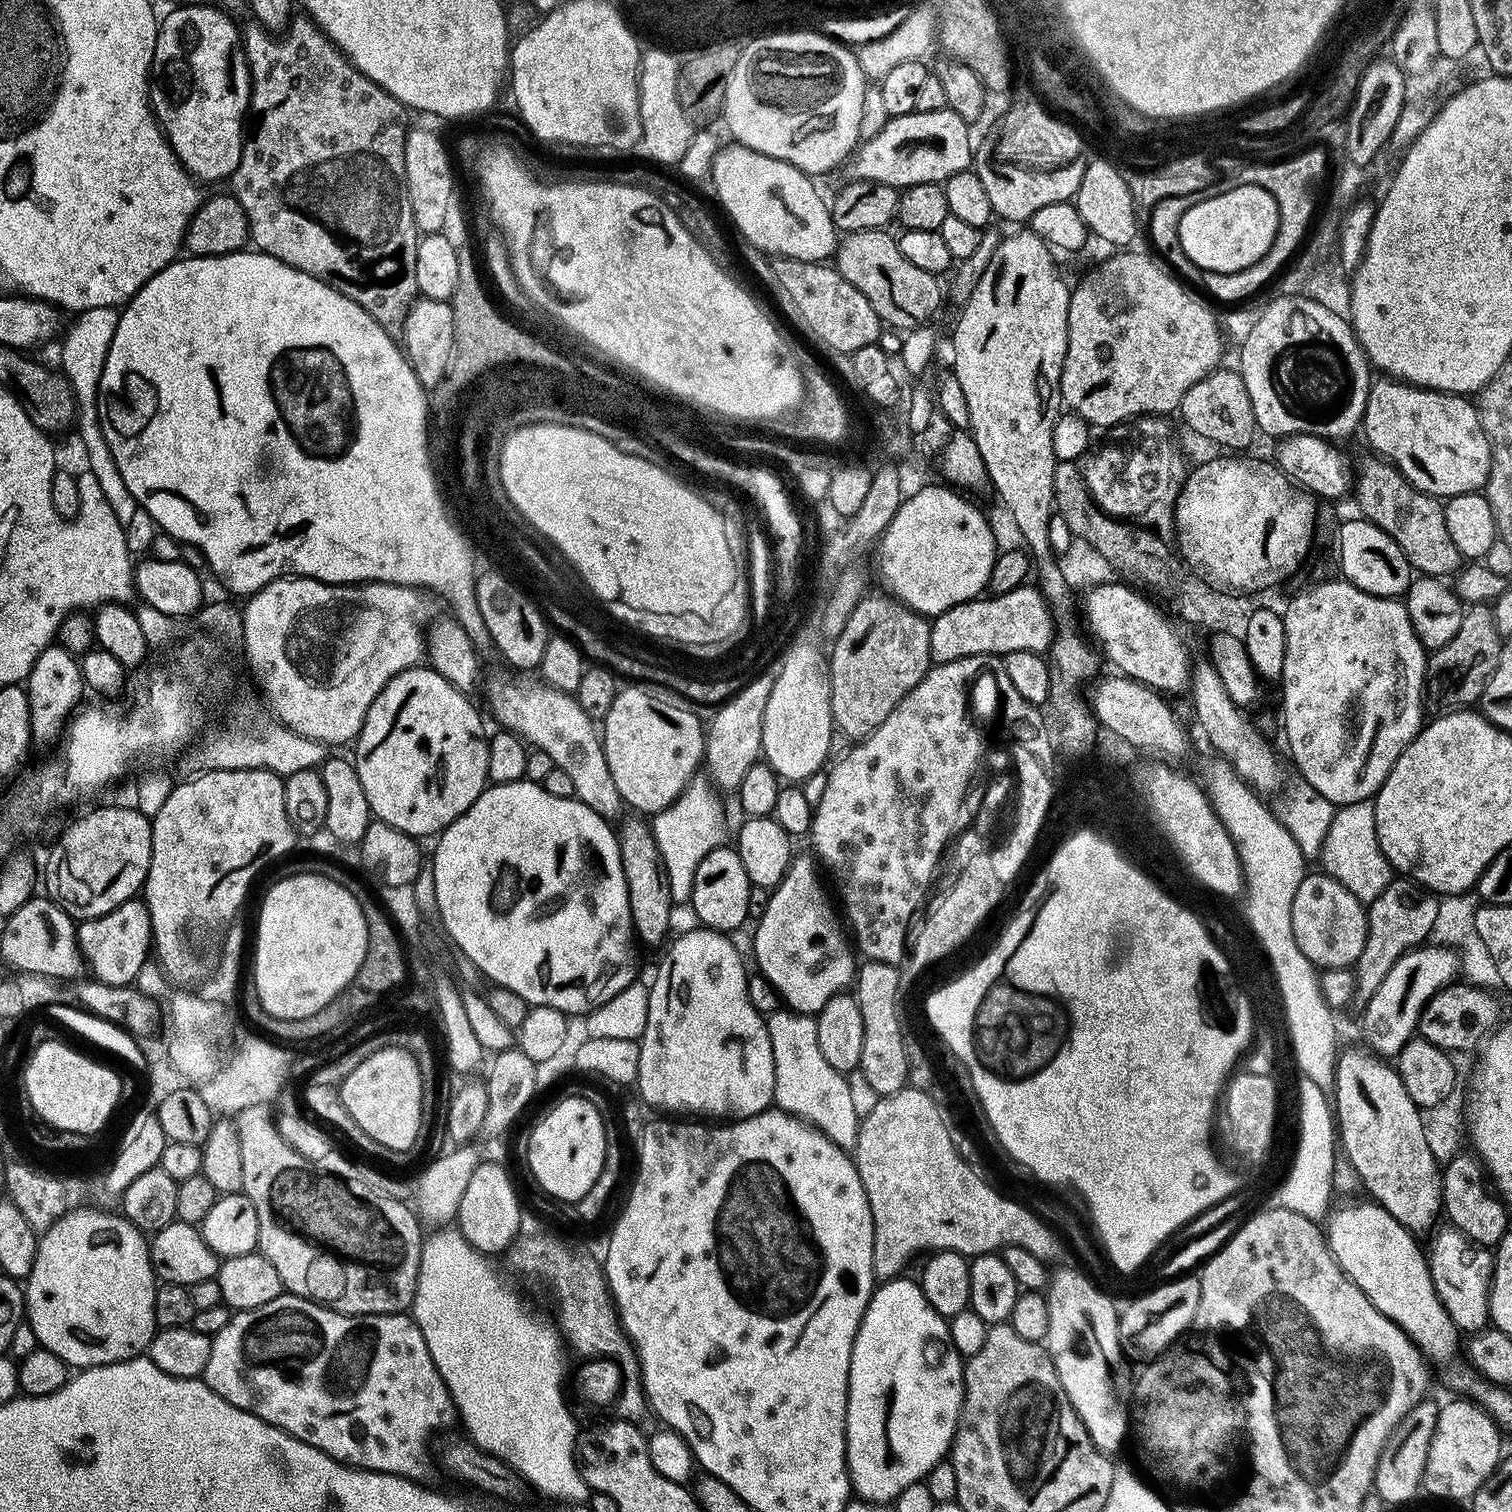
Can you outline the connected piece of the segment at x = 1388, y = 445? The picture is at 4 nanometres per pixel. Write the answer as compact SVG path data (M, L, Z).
M1376 378L1368 392L1368 401L1362 421L1362 433L1375 455L1394 465L1418 490L1429 496L1447 498L1479 492L1488 483L1492 469L1492 447L1480 425L1480 414L1467 395L1435 392L1429 388L1415 388L1391 378Z

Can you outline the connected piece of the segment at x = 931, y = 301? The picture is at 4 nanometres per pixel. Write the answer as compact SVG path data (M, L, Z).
M883 228L858 230L839 237L834 253L834 267L854 290L858 290L874 306L874 314L885 325L911 330L929 323L940 308L940 284L937 273L914 266L902 254L900 241Z

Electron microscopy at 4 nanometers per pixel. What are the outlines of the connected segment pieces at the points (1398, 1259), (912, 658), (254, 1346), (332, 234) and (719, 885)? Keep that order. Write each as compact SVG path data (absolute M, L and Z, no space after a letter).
M1367 1203L1344 1204L1341 1208L1333 1207L1329 1211L1326 1217L1326 1239L1332 1257L1338 1262L1340 1269L1364 1291L1366 1298L1370 1298L1370 1302L1374 1302L1374 1306L1382 1310L1386 1318L1393 1320L1433 1365L1454 1363L1456 1355L1459 1352L1461 1355L1462 1352L1462 1340L1460 1344L1462 1333L1456 1327L1456 1323L1446 1314L1438 1298L1428 1269L1425 1249L1423 1247L1420 1249L1420 1244L1416 1241L1419 1239L1409 1232L1406 1226L1402 1226L1398 1218L1391 1216L1381 1204Z
M864 594L854 606L853 613L846 621L846 626L842 632L838 634L836 640L831 641L832 656L828 660L828 669L830 670L830 710L832 711L832 723L844 736L849 736L849 741L859 742L864 737L870 735L874 730L878 730L878 726L882 726L882 722L886 722L886 718L890 718L890 710L894 710L894 706L898 706L898 702L902 702L902 698L906 698L906 694L910 694L910 690L914 690L914 686L918 686L918 682L922 682L924 675L928 673L928 669L932 664L932 655L930 654L930 630L931 623L920 613L915 612L912 608L907 608L905 604L893 598L891 595L870 596Z
M281 1294L274 1302L266 1302L266 1306L258 1306L254 1310L236 1312L229 1324L220 1328L220 1333L212 1336L210 1346L210 1362L206 1362L206 1370L202 1377L204 1384L214 1390L230 1406L238 1406L238 1410L246 1410L262 1422L322 1450L339 1464L349 1464L351 1468L365 1468L371 1472L385 1472L395 1476L404 1476L417 1482L427 1481L428 1471L433 1470L434 1464L430 1459L430 1441L437 1435L438 1430L444 1430L451 1420L457 1419L456 1403L448 1393L446 1382L438 1374L432 1356L428 1353L426 1338L422 1338L422 1330L411 1315L395 1312L394 1314L374 1314L373 1316L348 1316L344 1312L336 1312L323 1304L315 1304L301 1296Z
M297 15L279 38L275 38L273 33L267 32L261 24L255 22L249 22L248 25L245 23L242 35L244 53L252 75L250 135L244 141L238 170L234 170L234 174L230 177L230 185L232 184L230 192L241 204L248 219L248 234L251 243L259 251L265 252L267 256L278 258L284 264L318 278L323 284L329 284L331 288L338 290L358 306L362 306L362 310L366 310L370 314L370 318L374 318L374 322L378 322L378 326L382 326L382 330L386 330L389 336L399 337L404 331L408 311L416 303L420 291L418 274L414 274L418 229L412 217L412 207L404 177L406 174L404 151L406 150L409 113L399 100L395 100L390 93L379 88L370 78L366 78L366 74L359 72L344 57L344 53L329 40L327 34L307 15Z
M721 846L710 850L710 854L706 854L698 862L698 866L692 875L692 898L690 901L690 909L697 916L699 923L705 928L713 928L716 932L732 934L735 928L740 928L744 924L744 919L750 916L748 907L750 906L750 894L754 885L750 882L750 878L746 874L746 866L742 866L742 858L737 854L735 847Z

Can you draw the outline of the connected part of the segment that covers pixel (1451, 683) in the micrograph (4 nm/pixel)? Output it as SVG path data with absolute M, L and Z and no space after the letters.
M1473 604L1465 611L1458 634L1428 656L1426 696L1440 710L1464 710L1475 705L1486 690L1488 679L1498 666L1502 637L1494 626L1494 614L1488 604Z

